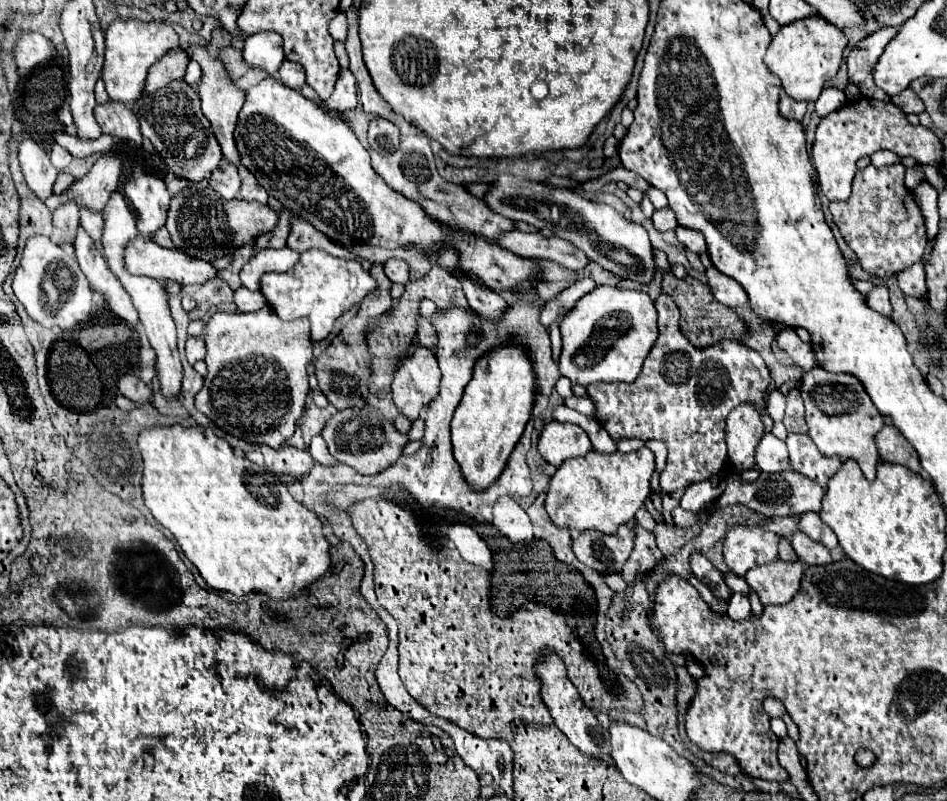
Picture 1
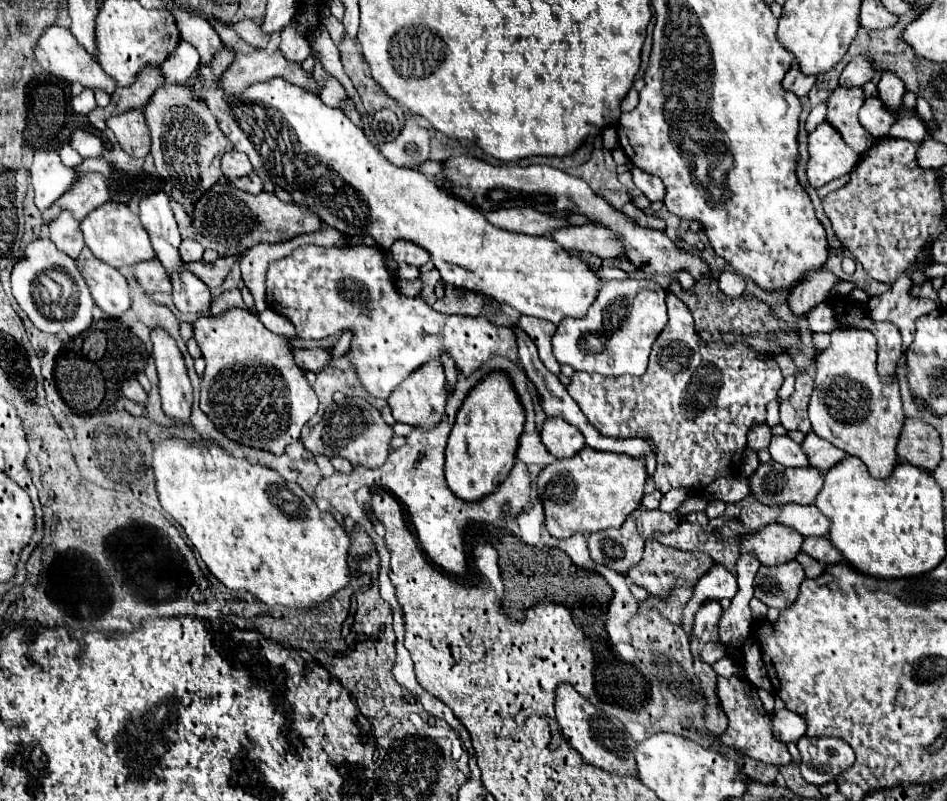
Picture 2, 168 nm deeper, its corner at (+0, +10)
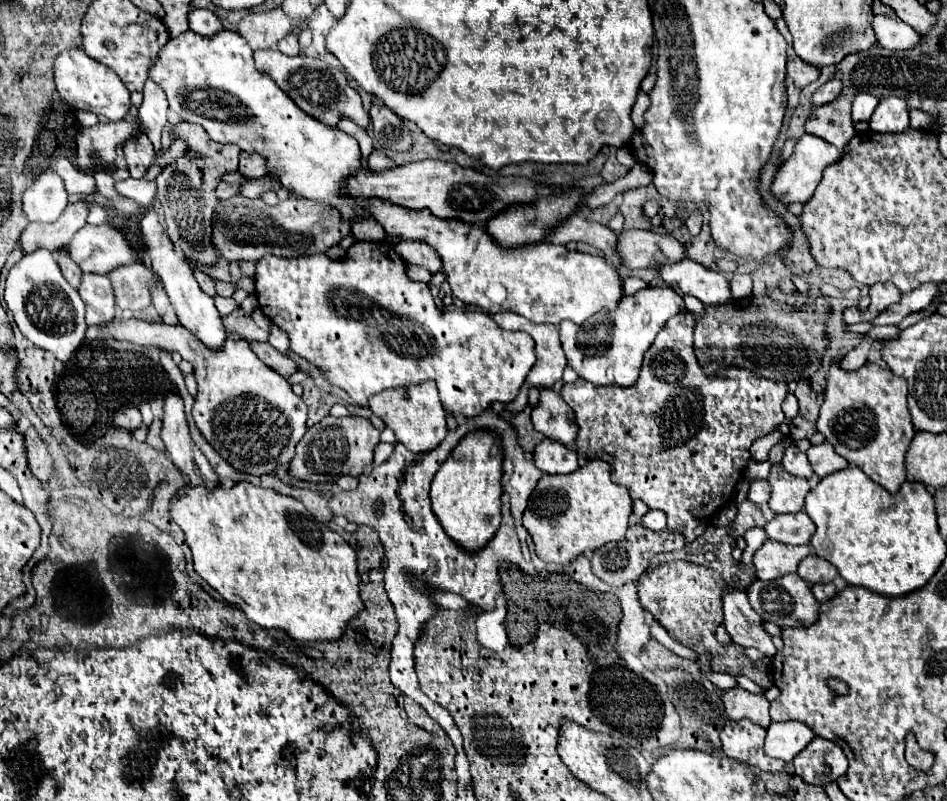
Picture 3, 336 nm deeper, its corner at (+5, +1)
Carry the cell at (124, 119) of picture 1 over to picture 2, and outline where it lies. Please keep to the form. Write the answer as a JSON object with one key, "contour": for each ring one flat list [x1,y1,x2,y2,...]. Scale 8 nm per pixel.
{"contour":[[131,109,129,113,115,115,107,121,107,127,115,133,123,151,131,157,147,157,149,155,149,127,145,115,139,109]]}

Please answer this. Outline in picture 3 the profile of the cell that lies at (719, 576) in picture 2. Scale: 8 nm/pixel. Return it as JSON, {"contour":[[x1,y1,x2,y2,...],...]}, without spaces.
{"contour":[[726,590,722,594,724,604,724,622,728,624,728,634,734,644,742,648,756,648,764,652,768,658,776,654,776,648,770,640,770,634,762,628,762,618,752,610,746,592,742,590]]}

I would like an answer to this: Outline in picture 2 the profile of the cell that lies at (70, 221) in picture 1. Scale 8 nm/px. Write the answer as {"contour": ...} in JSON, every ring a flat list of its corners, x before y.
{"contour":[[63,211,53,223,49,223,49,233,53,243,73,259,77,259,81,249,85,247,79,221,73,219,69,211]]}

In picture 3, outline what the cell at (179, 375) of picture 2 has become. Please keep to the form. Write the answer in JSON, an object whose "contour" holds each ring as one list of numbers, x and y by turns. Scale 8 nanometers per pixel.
{"contour":[[166,392,164,396,164,418,160,436,166,444,170,460,188,476,188,484,216,486,216,472,190,438,188,422,184,416,184,402,178,392]]}

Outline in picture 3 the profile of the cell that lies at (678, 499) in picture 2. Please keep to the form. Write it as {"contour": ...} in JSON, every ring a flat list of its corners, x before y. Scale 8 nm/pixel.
{"contour":[[650,510,642,520,642,526,648,526,650,530,664,530,666,528,666,514,662,510]]}

